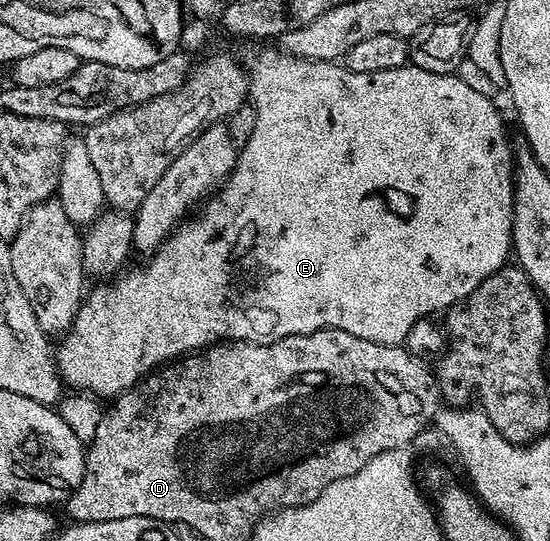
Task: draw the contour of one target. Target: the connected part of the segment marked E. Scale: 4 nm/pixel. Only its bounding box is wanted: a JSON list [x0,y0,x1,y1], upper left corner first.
[56,45,515,397]

